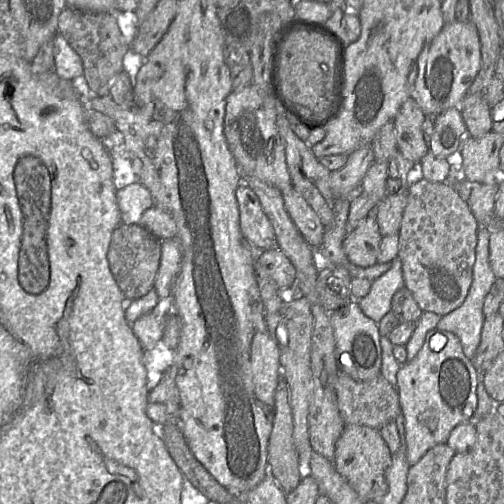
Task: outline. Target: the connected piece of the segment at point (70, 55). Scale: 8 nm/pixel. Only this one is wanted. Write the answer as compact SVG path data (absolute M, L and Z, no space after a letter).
M59 32L52 41L56 74L60 78L80 83L80 80L84 79L81 57Z

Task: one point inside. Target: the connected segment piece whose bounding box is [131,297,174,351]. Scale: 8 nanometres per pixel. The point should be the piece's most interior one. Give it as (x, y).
(148, 329)

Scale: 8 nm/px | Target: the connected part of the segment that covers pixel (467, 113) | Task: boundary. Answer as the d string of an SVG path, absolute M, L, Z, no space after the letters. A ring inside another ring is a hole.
M467 92L459 110L470 137L480 138L492 131L493 119L490 107L482 95Z

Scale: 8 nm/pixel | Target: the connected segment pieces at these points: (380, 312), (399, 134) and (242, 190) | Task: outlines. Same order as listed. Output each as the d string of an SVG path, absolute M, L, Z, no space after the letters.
M394 258L391 268L371 282L369 293L358 300L363 314L378 323L391 311L391 302L394 294L404 287L402 263Z
M410 96L392 121L398 151L416 165L429 152L423 135L425 118L426 114Z
M241 184L235 193L241 231L245 239L261 251L277 248L276 236L255 192Z

